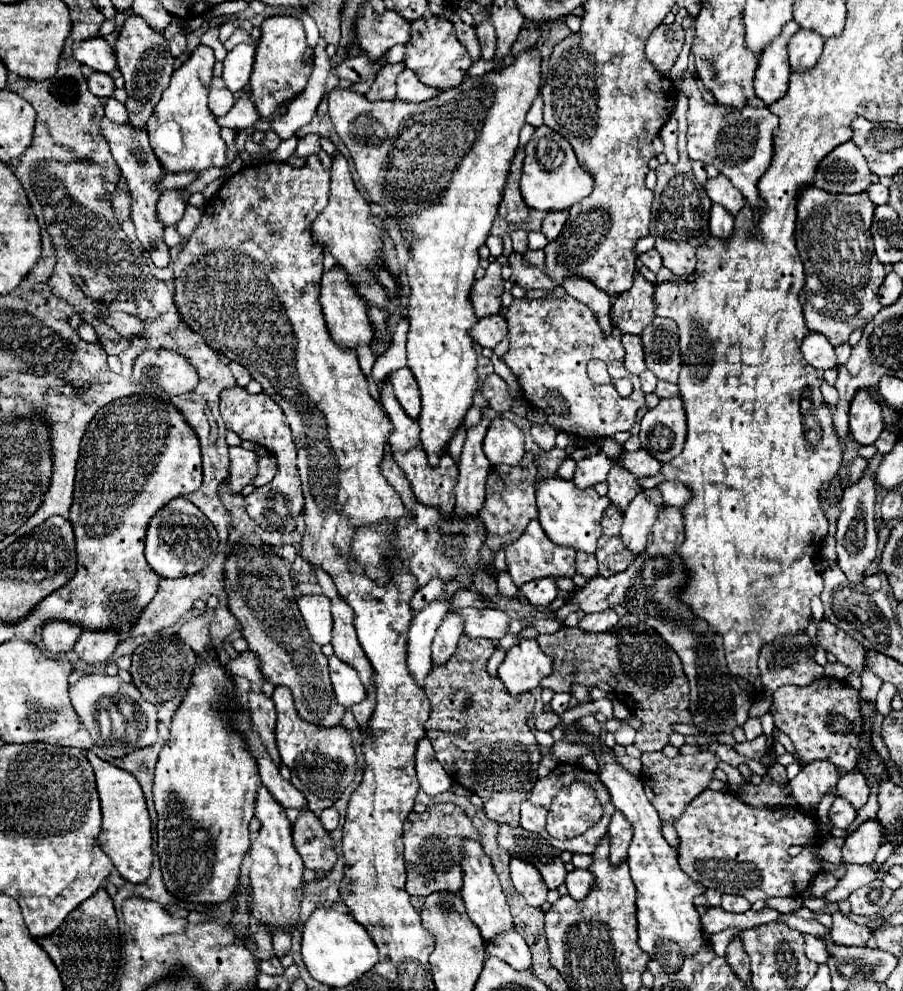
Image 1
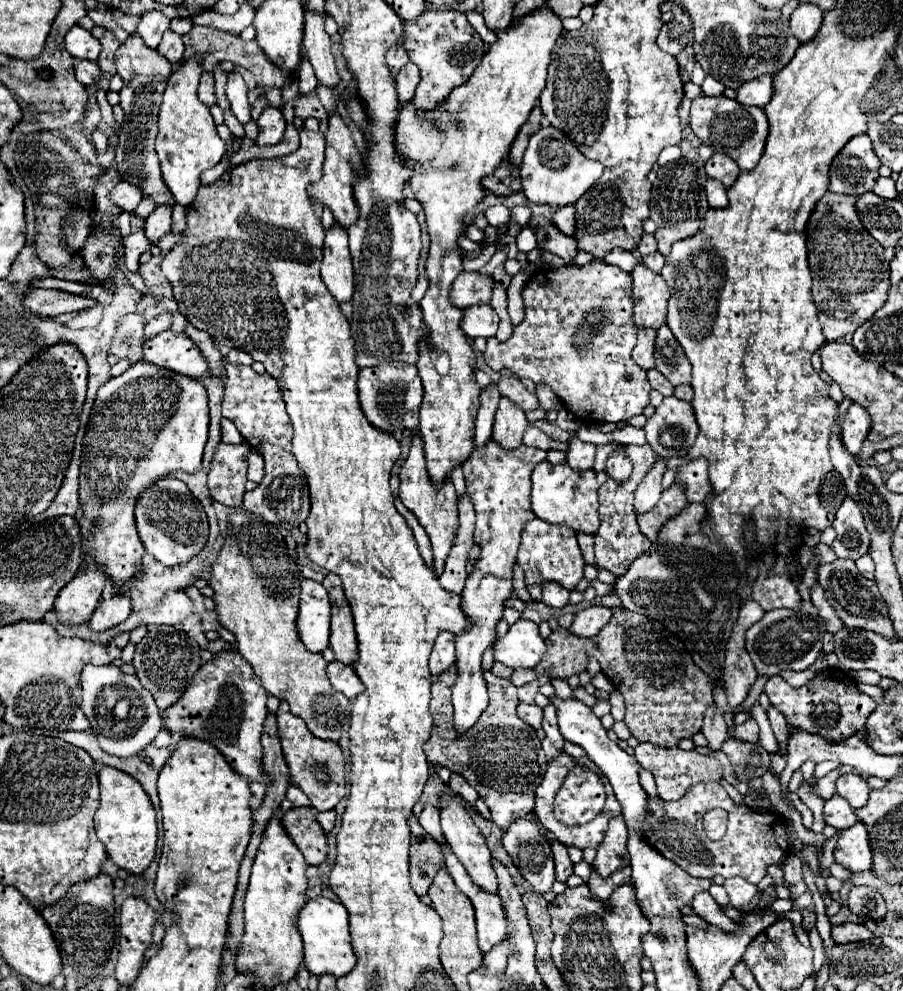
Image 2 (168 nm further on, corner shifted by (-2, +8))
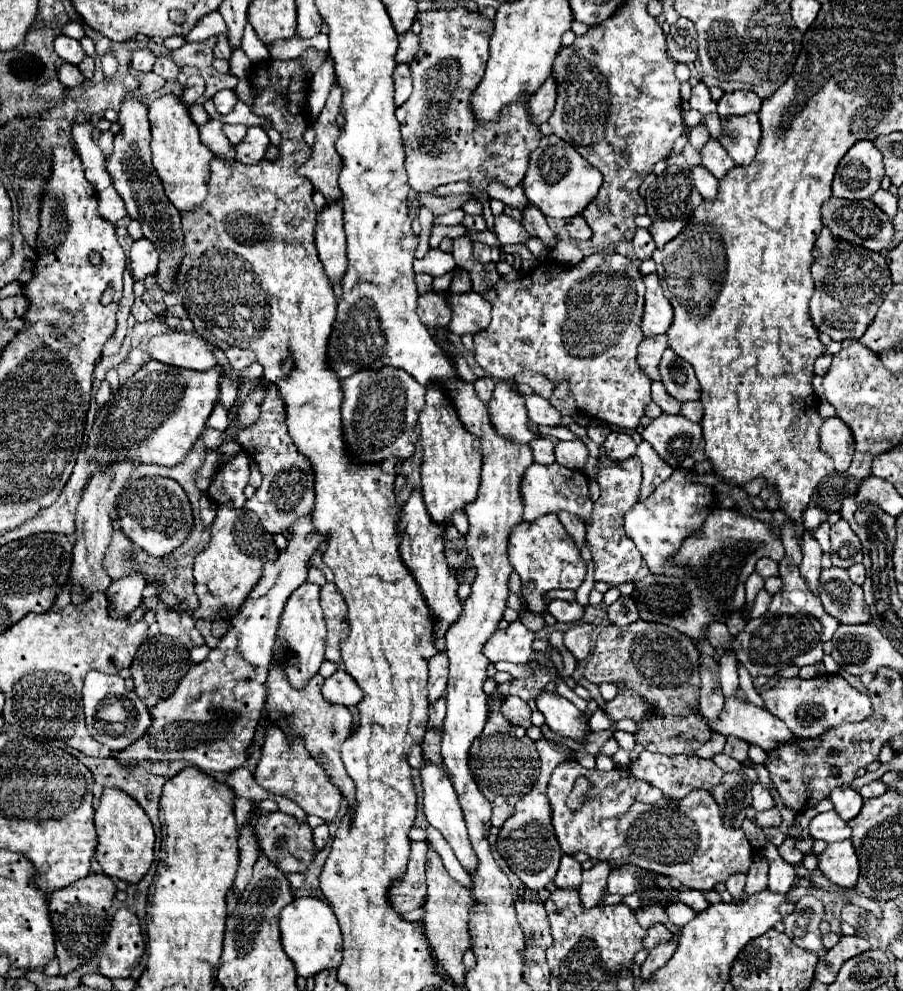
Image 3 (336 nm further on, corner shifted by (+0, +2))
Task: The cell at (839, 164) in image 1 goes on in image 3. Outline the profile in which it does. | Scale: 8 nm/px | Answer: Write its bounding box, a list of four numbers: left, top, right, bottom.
[833,140,883,200]

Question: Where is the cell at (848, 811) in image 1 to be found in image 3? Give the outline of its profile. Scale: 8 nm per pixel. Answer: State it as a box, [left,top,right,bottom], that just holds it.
[809,810,851,842]

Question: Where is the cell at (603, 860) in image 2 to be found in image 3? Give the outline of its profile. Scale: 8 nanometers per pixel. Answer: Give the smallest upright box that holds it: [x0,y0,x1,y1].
[579,862,611,908]

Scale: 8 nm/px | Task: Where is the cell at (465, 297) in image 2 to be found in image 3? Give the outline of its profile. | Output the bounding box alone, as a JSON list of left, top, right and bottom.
[417,292,451,330]

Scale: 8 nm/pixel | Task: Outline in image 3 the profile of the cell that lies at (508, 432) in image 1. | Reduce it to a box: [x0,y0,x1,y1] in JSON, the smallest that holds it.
[489,382,535,444]

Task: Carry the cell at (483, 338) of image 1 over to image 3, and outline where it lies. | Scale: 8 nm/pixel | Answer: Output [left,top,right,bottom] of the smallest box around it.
[447,292,491,334]

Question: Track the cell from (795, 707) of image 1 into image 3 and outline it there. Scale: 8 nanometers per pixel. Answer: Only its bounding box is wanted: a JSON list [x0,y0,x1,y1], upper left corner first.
[761,674,871,738]

